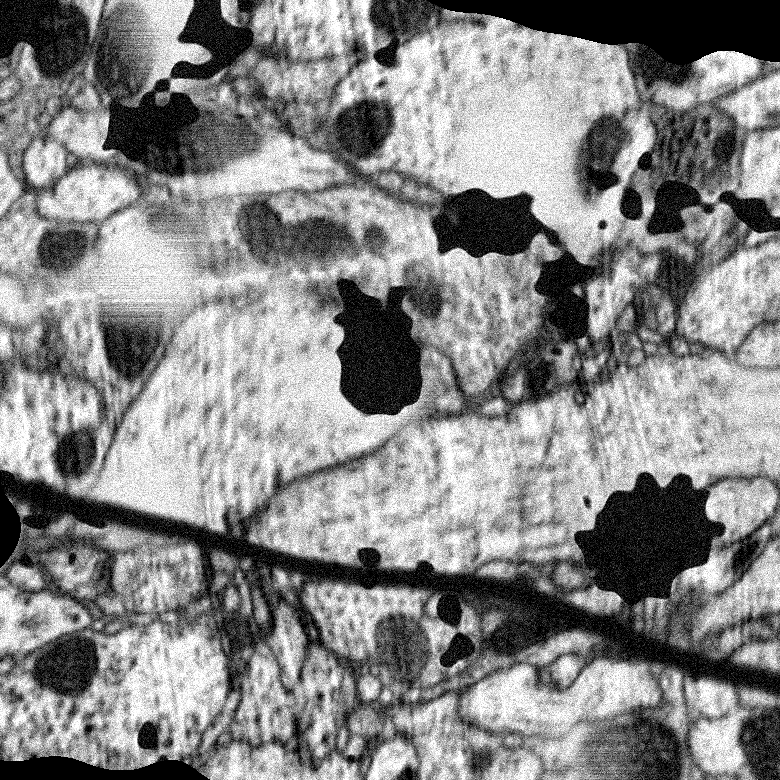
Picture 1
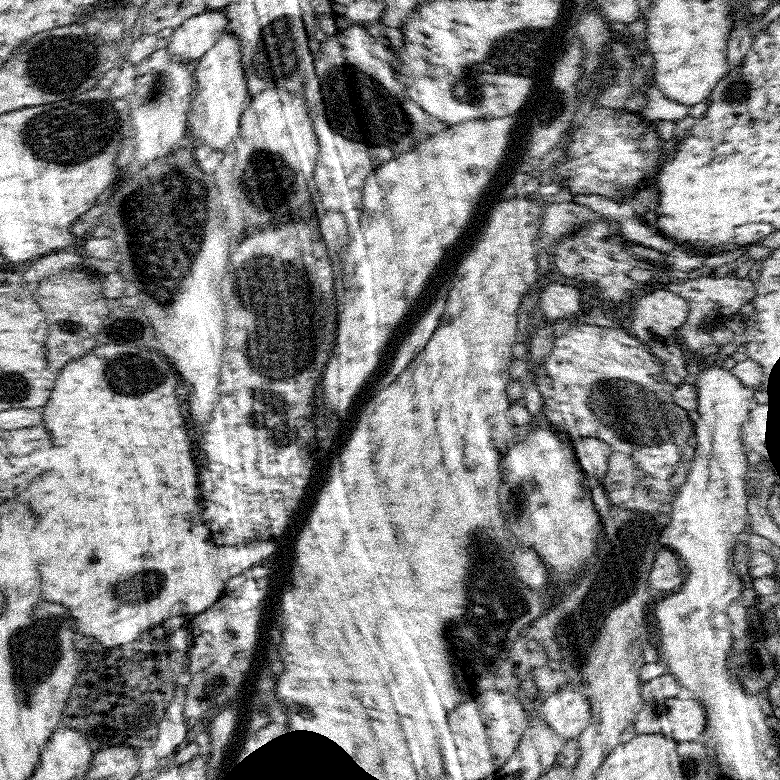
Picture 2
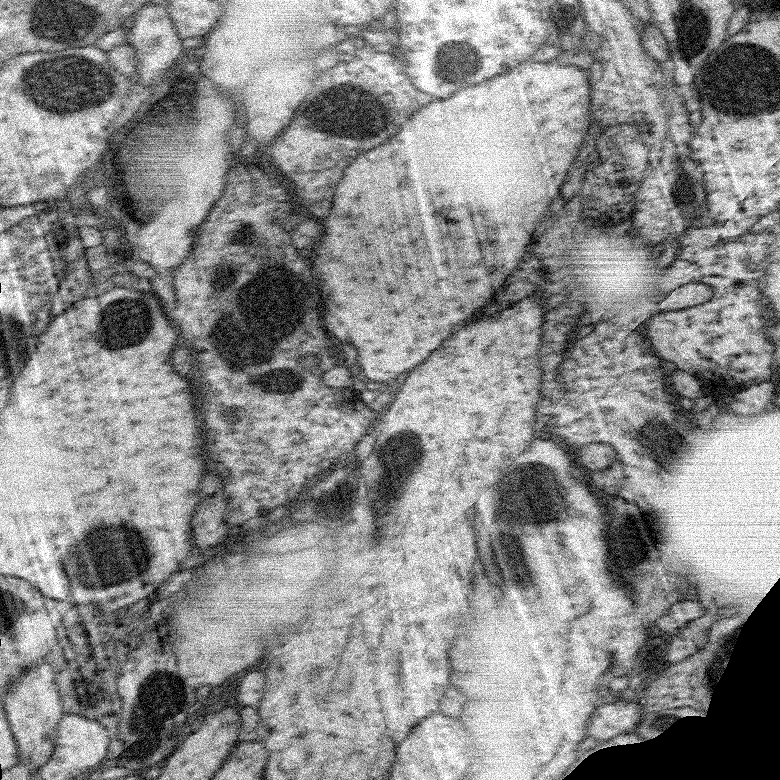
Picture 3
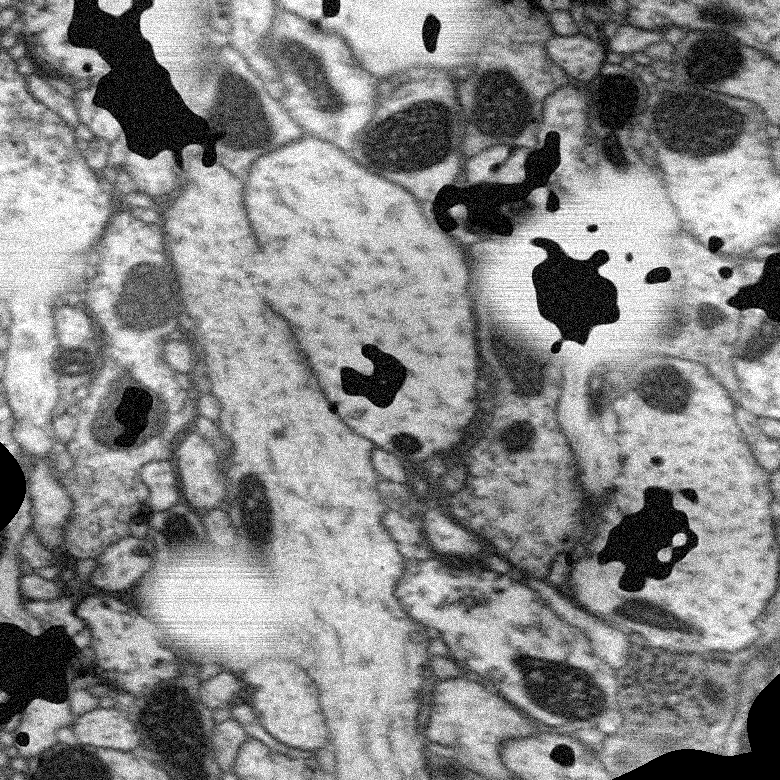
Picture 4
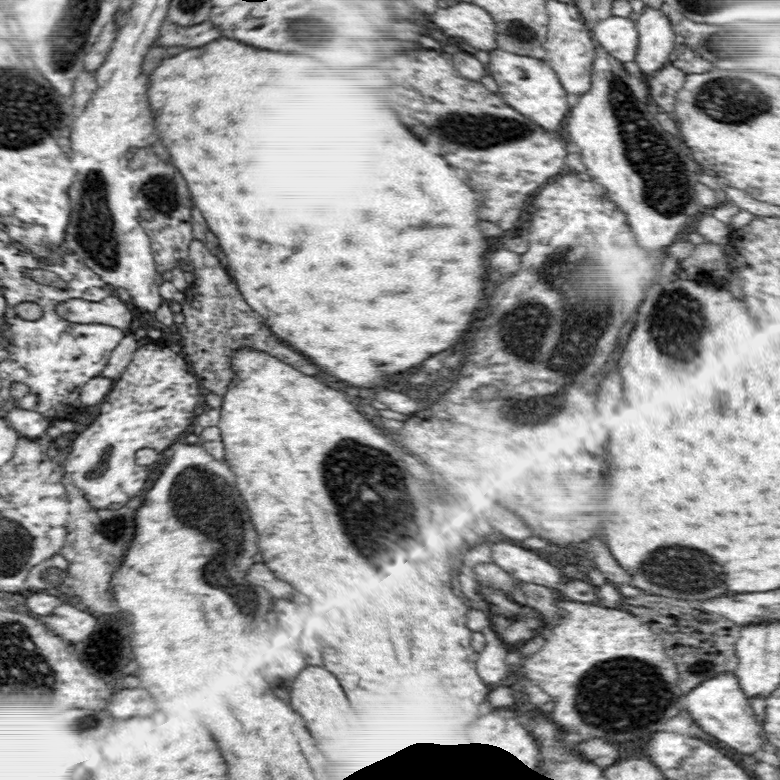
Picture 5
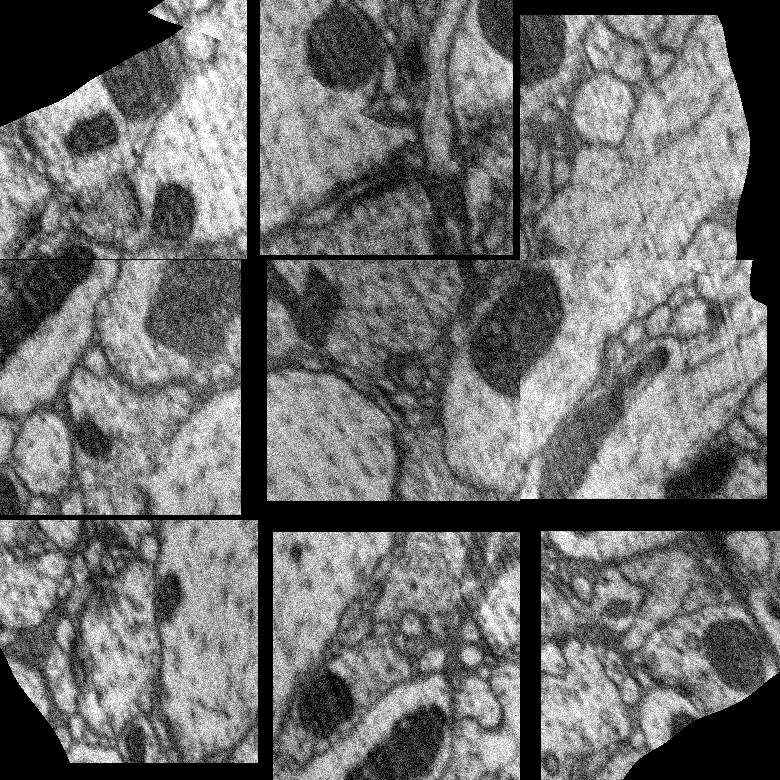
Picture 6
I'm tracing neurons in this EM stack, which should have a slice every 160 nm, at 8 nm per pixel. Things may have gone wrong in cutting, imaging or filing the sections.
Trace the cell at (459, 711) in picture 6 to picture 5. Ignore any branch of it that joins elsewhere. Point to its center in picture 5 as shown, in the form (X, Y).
(113, 311)

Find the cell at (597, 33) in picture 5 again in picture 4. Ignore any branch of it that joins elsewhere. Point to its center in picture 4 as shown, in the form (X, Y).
(581, 58)

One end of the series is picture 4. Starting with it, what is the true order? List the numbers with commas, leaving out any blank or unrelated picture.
4, 2, 1, 3, 5, 6

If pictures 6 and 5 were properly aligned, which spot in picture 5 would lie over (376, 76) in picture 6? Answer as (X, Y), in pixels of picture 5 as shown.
(647, 568)

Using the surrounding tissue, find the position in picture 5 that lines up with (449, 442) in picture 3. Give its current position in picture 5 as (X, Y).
(298, 462)

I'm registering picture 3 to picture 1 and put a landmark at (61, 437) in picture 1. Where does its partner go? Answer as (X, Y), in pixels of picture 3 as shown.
(444, 54)

